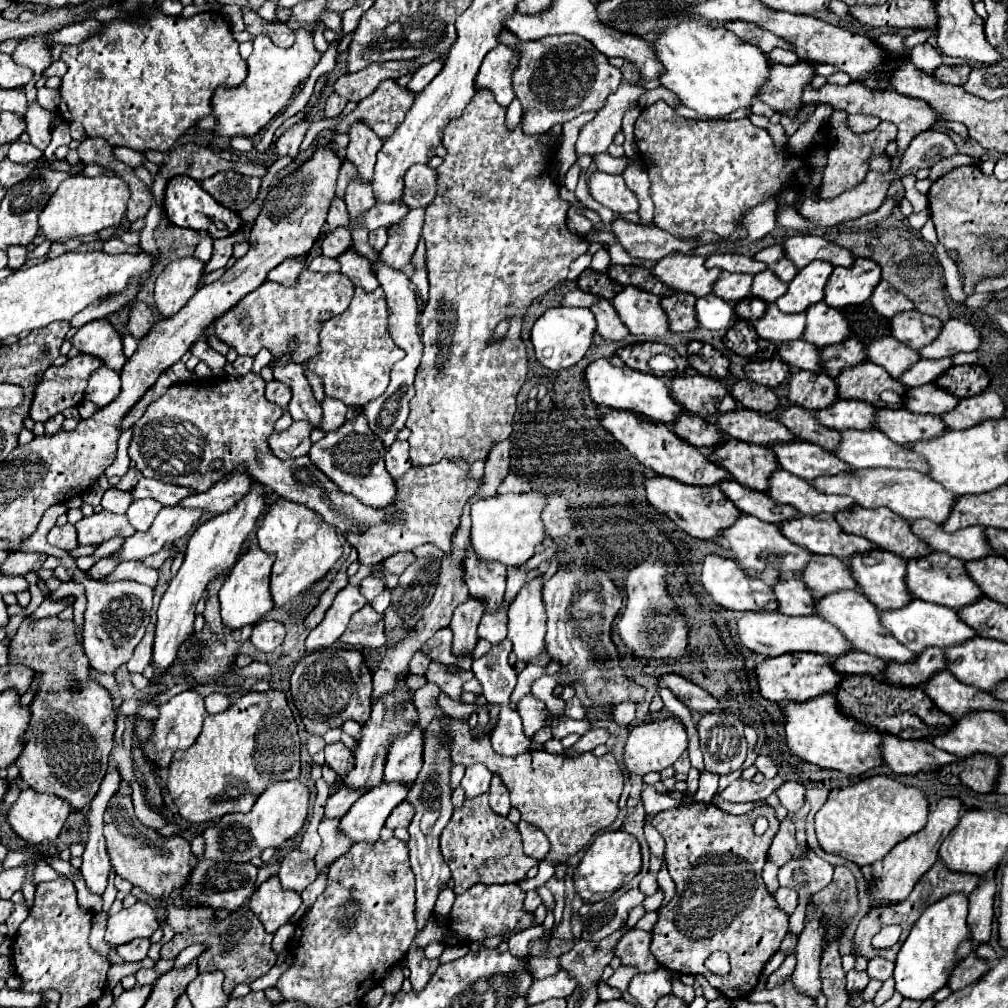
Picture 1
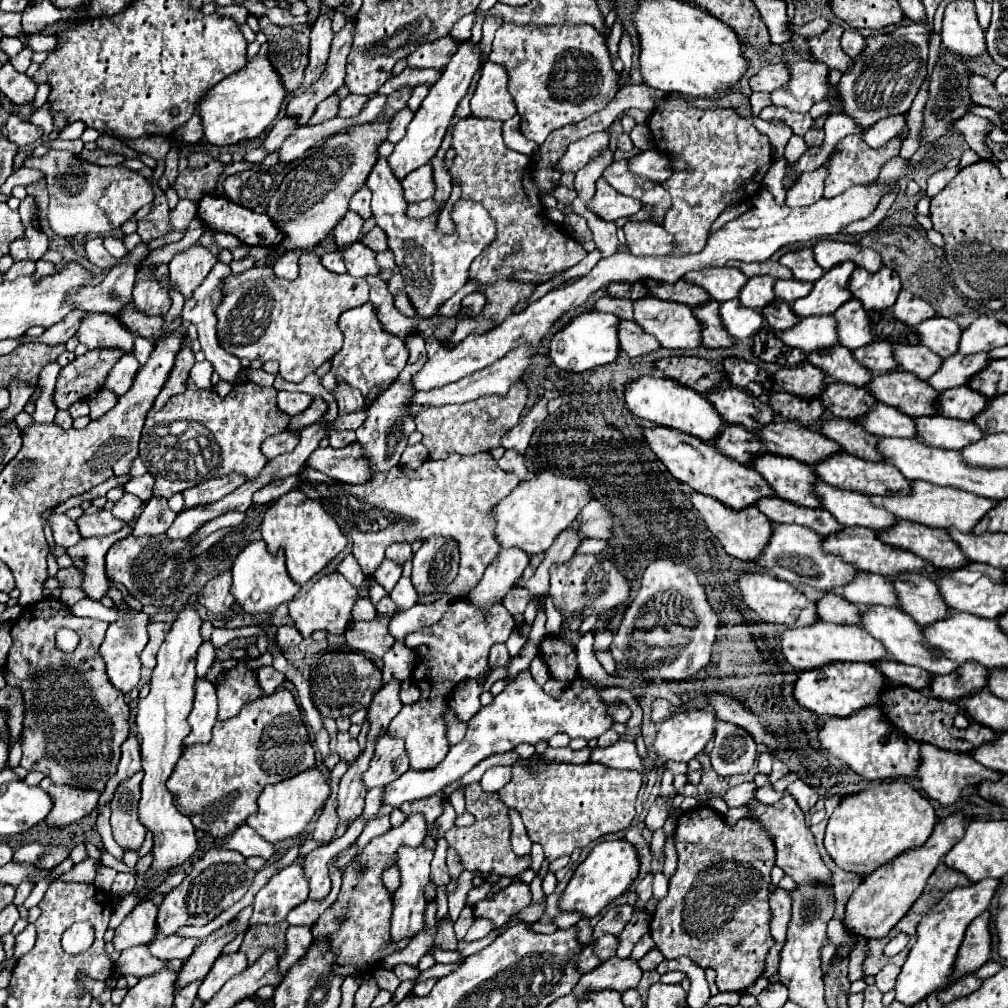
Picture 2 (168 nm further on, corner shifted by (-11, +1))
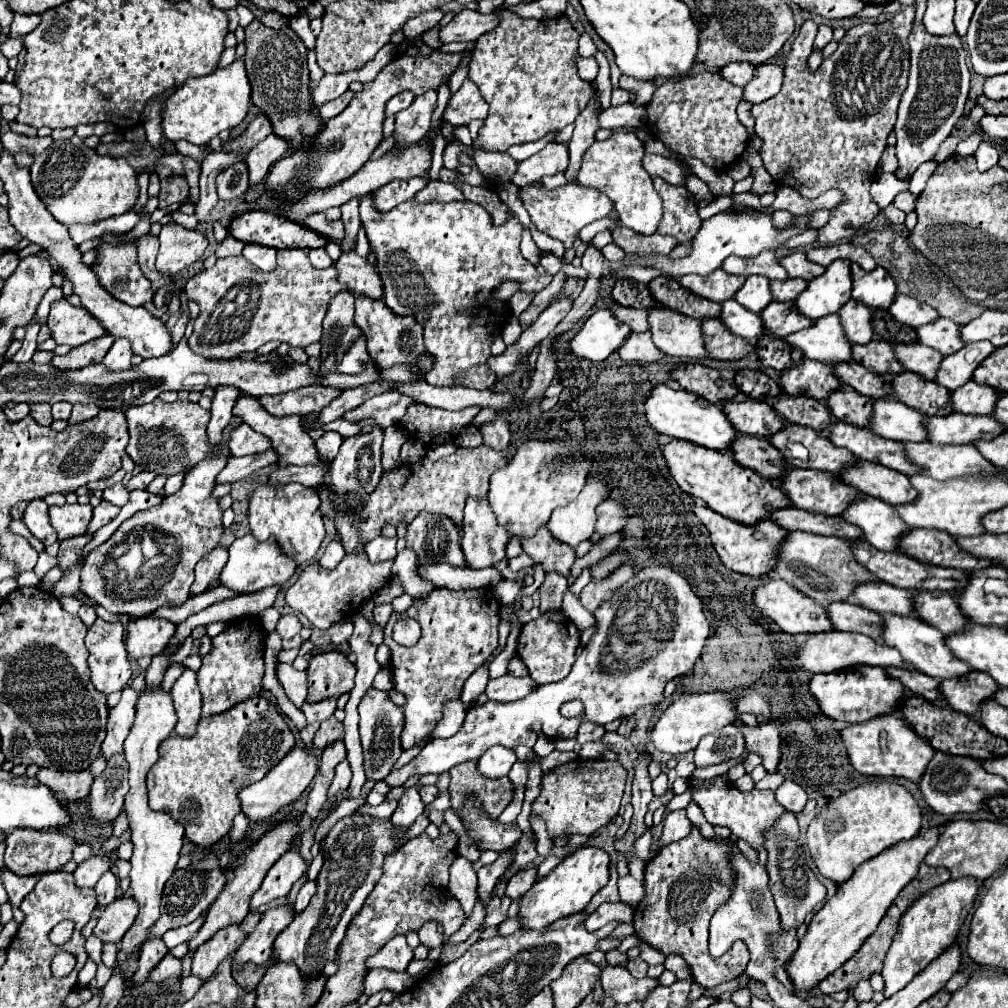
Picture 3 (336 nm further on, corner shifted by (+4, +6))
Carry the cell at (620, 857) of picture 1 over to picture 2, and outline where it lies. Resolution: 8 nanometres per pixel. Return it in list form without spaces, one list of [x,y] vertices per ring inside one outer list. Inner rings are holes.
[[[625,839],[619,841],[601,841],[587,859],[575,869],[571,881],[567,883],[565,891],[559,897],[559,909],[561,911],[579,911],[585,919],[595,917],[601,909],[605,909],[615,897],[623,895],[627,887],[633,883],[633,879],[639,873],[639,861],[633,845],[629,845]]]

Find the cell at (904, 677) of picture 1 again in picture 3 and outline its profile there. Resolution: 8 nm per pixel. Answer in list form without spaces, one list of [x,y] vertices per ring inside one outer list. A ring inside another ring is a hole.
[[[968,672],[964,678],[948,678],[940,682],[940,694],[946,704],[964,714],[976,714],[978,704],[998,690],[996,682],[984,672]]]

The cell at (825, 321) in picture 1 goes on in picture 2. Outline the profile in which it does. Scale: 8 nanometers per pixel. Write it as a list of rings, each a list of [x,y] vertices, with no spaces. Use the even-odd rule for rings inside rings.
[[[851,299],[845,305],[841,305],[835,311],[835,319],[837,319],[837,331],[839,331],[841,345],[845,345],[847,349],[855,351],[873,341],[871,321],[869,321],[869,315],[865,313],[861,301]]]

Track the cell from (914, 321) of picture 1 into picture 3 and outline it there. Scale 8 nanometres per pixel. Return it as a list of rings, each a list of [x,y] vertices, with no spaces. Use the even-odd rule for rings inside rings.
[[[938,318],[936,322],[930,322],[918,328],[918,340],[938,350],[942,356],[954,354],[964,346],[958,334],[960,334],[960,326],[948,318]]]

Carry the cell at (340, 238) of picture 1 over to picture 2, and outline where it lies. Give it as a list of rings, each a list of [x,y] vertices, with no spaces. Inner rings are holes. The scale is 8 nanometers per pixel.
[[[355,241],[351,247],[343,249],[343,259],[347,273],[353,277],[367,277],[367,275],[379,275],[379,267],[375,263],[375,253],[367,251],[363,243]]]

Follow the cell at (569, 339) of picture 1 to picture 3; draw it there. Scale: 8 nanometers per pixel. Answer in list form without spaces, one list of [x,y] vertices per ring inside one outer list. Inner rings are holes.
[[[596,310],[582,326],[582,330],[570,338],[568,350],[574,356],[586,358],[590,362],[606,360],[620,344],[628,338],[632,330],[620,324],[610,310]]]

